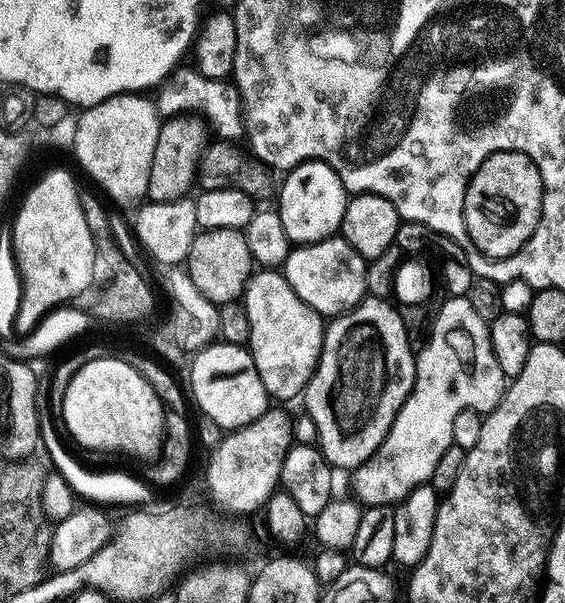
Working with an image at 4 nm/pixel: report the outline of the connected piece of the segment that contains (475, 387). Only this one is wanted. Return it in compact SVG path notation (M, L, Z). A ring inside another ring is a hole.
M451 296L446 300L448 302L436 314L434 311L427 342L415 359L415 383L405 404L401 404L401 412L397 412L393 420L393 428L389 428L381 448L377 448L377 452L350 475L350 493L354 501L364 507L394 507L407 498L413 488L428 485L433 468L437 468L437 460L441 460L445 448L453 445L453 419L457 412L468 408L478 408L483 412L494 410L503 398L505 379L501 368L497 368L497 356L493 356L489 322L477 316L467 296Z

